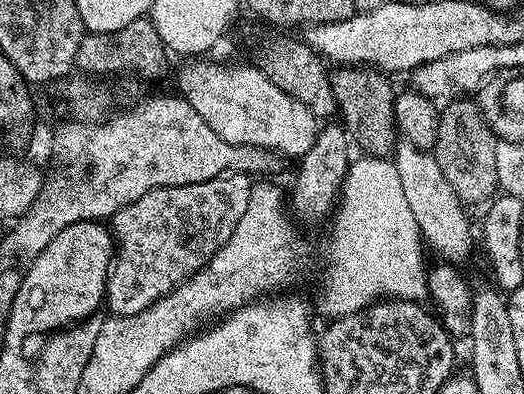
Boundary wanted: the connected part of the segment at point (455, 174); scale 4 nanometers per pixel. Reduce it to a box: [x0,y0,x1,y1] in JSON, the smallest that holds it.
[431,96,499,208]

